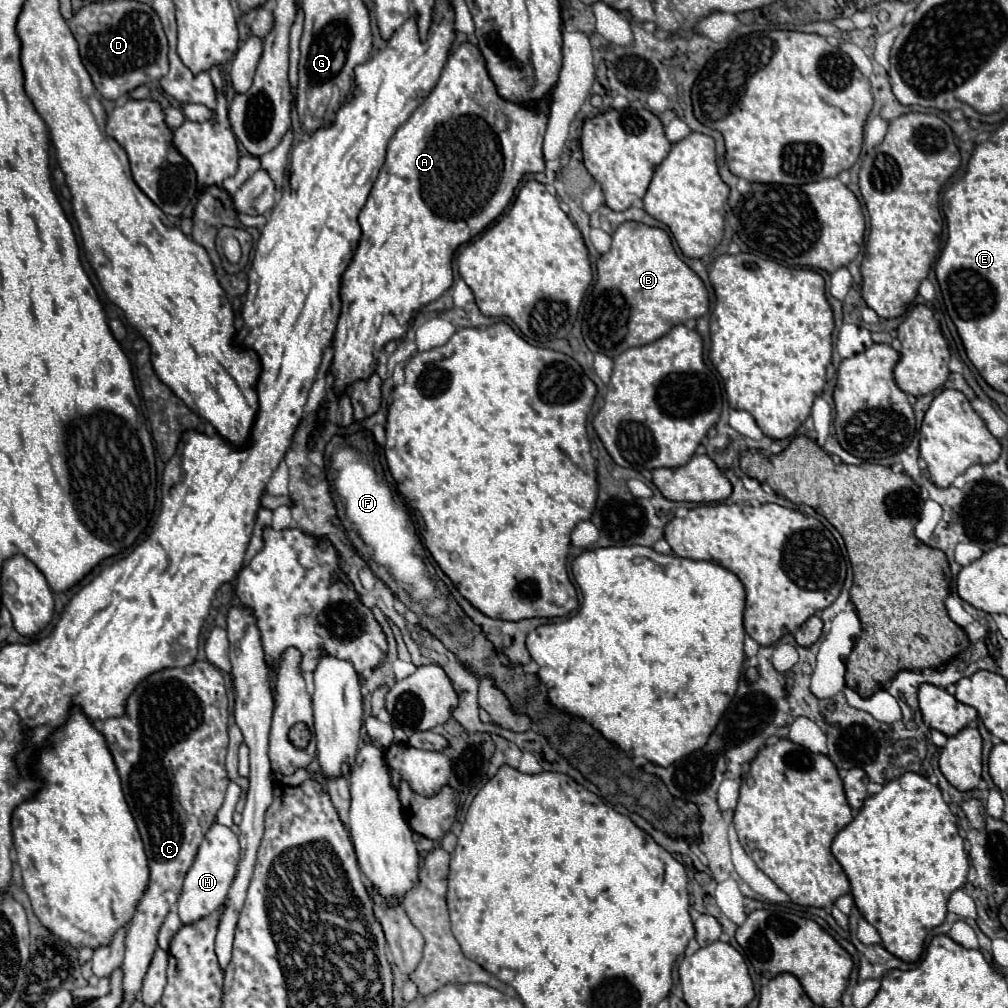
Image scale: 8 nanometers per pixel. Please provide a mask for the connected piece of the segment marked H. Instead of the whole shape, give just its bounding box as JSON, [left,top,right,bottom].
[177,823,239,923]

